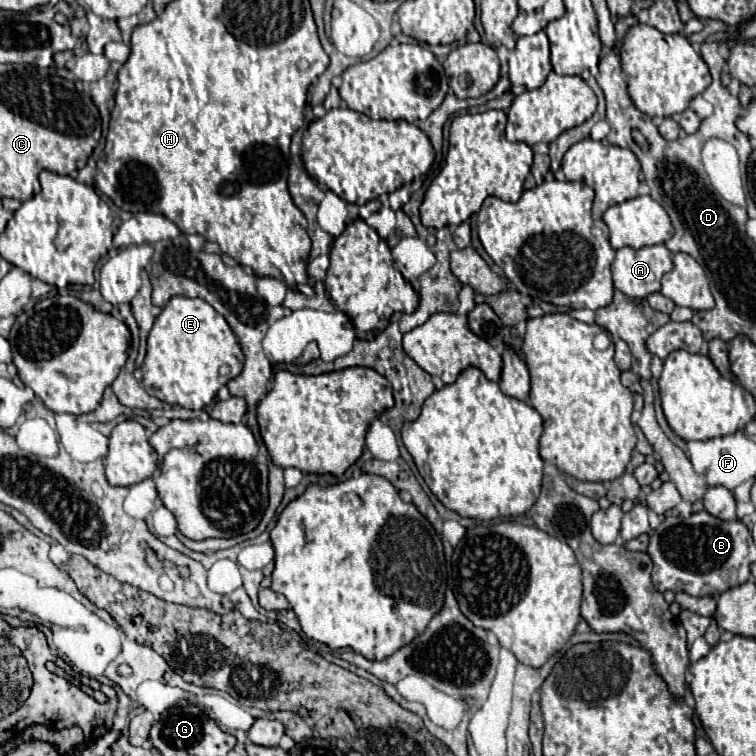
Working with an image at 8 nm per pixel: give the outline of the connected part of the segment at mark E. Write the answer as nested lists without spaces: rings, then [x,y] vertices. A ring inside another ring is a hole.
[[[175,295],[163,307],[161,315],[155,319],[155,325],[147,339],[147,355],[143,361],[143,387],[149,395],[167,401],[169,405],[179,405],[185,409],[203,409],[209,405],[217,391],[239,371],[243,369],[243,353],[237,343],[235,333],[231,331],[229,323],[203,299],[191,299],[183,295]],[[229,365],[231,373],[227,377],[219,375],[219,367]]]

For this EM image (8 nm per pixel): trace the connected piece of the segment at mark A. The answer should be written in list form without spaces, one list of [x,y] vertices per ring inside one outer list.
[[[665,245],[617,249],[611,265],[615,289],[627,297],[647,297],[661,289],[661,277],[671,271],[671,251]]]

